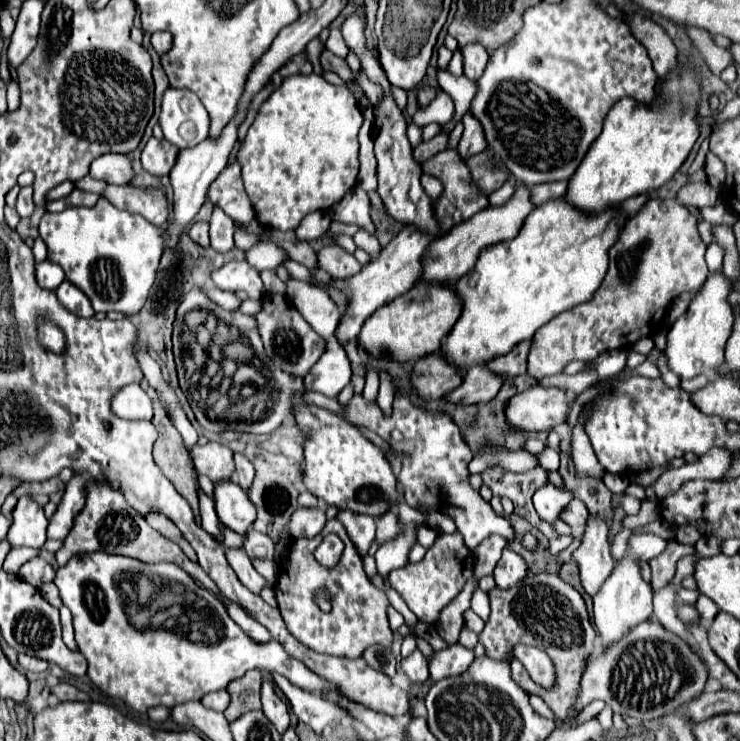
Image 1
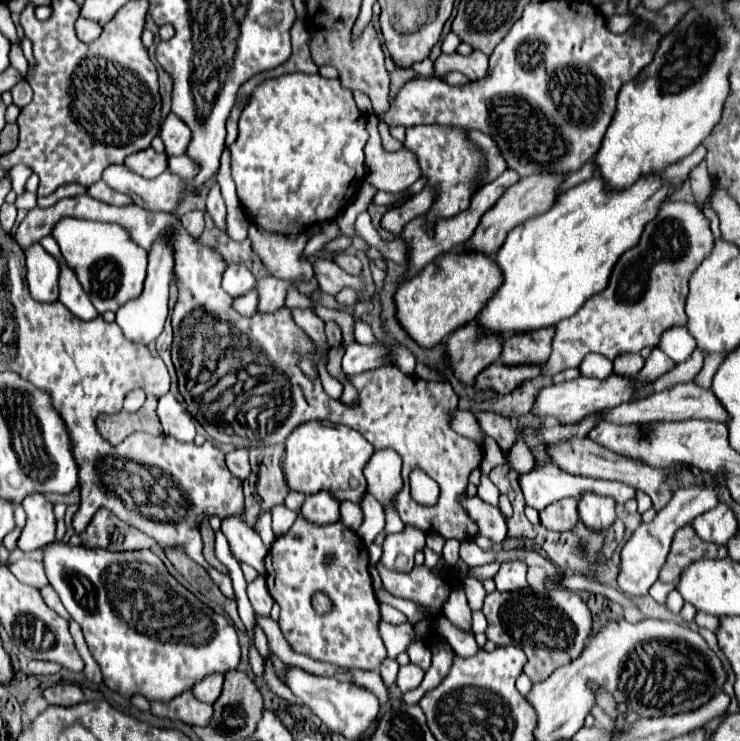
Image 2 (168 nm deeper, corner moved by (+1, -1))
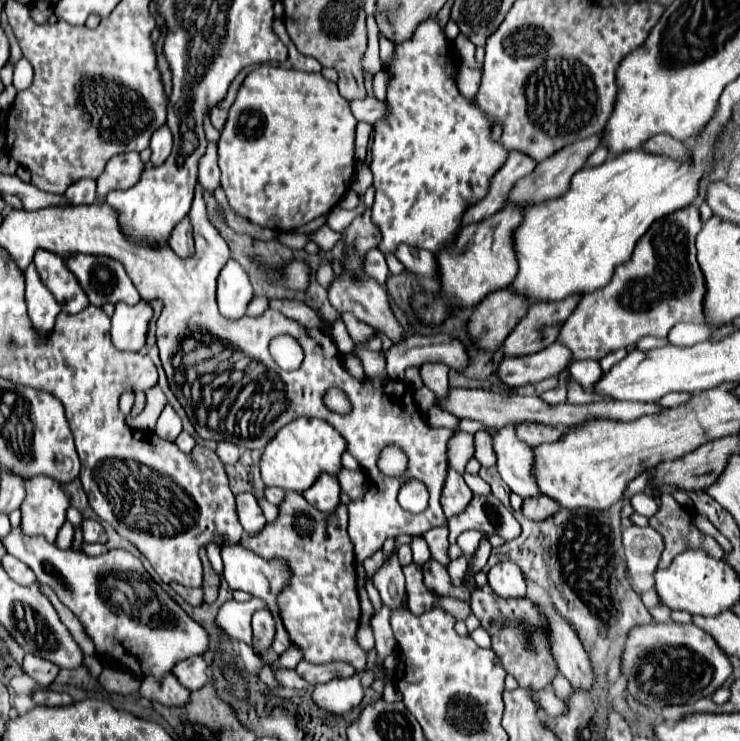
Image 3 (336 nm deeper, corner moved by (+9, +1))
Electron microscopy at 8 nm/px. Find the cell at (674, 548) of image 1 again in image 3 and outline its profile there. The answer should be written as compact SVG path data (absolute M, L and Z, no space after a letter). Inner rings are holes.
M662 494L662 508L650 518L650 526L658 530L658 534L664 538L664 552L660 560L660 568L670 566L672 558L680 554L682 550L698 548L710 554L712 558L724 558L724 552L720 550L718 542L704 536L692 522L692 514L680 506L672 494Z

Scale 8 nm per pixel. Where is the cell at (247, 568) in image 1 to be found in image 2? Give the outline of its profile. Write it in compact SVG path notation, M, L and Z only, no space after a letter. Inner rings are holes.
M258 576L254 582L248 582L248 598L252 602L252 608L256 614L270 614L270 608L274 604L268 588L266 588L266 580L264 576Z

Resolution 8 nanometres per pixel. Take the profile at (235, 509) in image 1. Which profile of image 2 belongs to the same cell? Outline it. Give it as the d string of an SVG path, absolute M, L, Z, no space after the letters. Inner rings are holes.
M242 514L226 516L222 520L222 532L228 538L232 554L234 554L236 560L254 566L260 574L266 572L266 568L264 568L264 556L266 556L268 550L262 544L258 532L246 524L246 520L244 520Z

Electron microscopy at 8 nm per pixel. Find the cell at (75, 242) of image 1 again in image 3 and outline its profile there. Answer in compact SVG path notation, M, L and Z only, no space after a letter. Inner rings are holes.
M76 254L74 258L66 260L66 264L84 286L90 304L104 306L106 302L126 302L134 306L140 302L140 294L128 278L126 270L122 270L120 262L104 256Z

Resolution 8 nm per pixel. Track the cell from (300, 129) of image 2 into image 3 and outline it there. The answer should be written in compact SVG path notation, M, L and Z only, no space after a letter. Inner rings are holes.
M266 64L252 70L230 108L218 140L220 184L232 210L250 222L272 230L292 230L328 214L352 182L354 128L356 118L350 114L348 100L340 96L336 82L326 80L322 74L274 68Z

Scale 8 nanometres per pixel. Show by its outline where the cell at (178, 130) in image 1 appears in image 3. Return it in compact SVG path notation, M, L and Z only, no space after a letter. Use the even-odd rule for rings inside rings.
M162 126L162 128L158 128L158 130L152 134L150 150L152 150L150 162L152 162L154 166L164 164L164 160L168 158L170 150L172 150L172 134L170 134L168 126Z

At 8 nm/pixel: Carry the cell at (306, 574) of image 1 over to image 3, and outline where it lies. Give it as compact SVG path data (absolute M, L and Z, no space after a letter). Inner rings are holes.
M286 492L284 500L278 504L278 518L272 524L266 524L260 532L242 538L240 544L262 558L282 558L294 570L294 582L284 590L280 598L280 618L288 630L292 644L296 644L302 650L304 660L312 664L344 660L362 672L366 666L366 652L356 644L356 630L360 626L356 558L346 526L348 526L348 504L340 504L332 514L326 514L310 506L310 502L300 492Z

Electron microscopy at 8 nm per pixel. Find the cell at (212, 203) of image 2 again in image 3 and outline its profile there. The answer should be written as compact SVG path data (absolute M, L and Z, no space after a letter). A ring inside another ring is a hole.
M208 142L208 148L198 164L198 182L204 186L204 190L210 190L210 192L214 192L216 186L220 184L216 158L218 158L216 156L216 142Z

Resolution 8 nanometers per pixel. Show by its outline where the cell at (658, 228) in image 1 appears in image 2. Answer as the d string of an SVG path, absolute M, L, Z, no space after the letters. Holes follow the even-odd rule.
M666 200L666 204L660 206L658 216L646 224L638 244L620 256L620 260L612 270L610 284L606 286L606 290L586 300L584 306L574 316L560 320L554 326L556 334L552 338L552 352L548 360L542 364L542 376L552 378L554 374L566 368L580 366L582 358L588 352L598 352L598 354L608 352L602 356L614 360L622 352L640 352L644 346L656 348L664 330L686 324L684 302L688 292L688 280L692 272L698 268L698 264L702 264L702 260L712 252L712 248L714 248L714 238L702 210L696 204Z

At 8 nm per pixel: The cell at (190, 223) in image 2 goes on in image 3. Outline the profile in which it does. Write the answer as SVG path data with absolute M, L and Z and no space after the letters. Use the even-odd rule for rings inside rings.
M184 218L184 220L174 228L174 234L170 236L170 248L172 248L180 258L192 256L192 252L194 252L194 240L192 240L192 230L190 230L188 218Z

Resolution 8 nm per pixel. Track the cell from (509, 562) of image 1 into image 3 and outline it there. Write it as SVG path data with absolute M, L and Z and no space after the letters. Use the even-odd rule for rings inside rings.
M498 562L488 572L490 588L502 598L522 598L526 596L526 580L518 564Z

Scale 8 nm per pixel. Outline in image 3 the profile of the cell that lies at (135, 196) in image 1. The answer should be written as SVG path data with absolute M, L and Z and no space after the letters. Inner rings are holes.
M82 178L82 180L74 182L72 186L68 186L68 190L64 194L66 194L66 198L70 198L70 202L74 206L94 204L94 198L96 198L96 182L90 180L90 178Z

